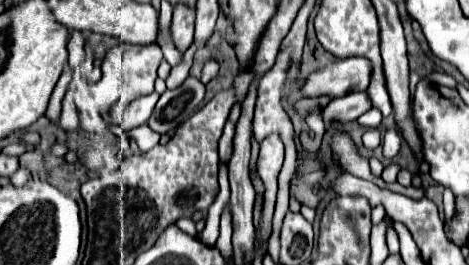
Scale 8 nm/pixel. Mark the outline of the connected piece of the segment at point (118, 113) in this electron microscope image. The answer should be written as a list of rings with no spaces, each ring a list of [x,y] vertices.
[[[151,92],[151,94],[145,94],[145,96],[135,98],[135,100],[129,102],[127,106],[117,104],[117,106],[107,114],[107,120],[119,124],[119,126],[125,128],[125,130],[131,130],[131,128],[137,128],[137,126],[141,126],[141,124],[147,124],[147,118],[151,116],[157,98],[159,98],[159,94],[157,94],[157,92]]]

